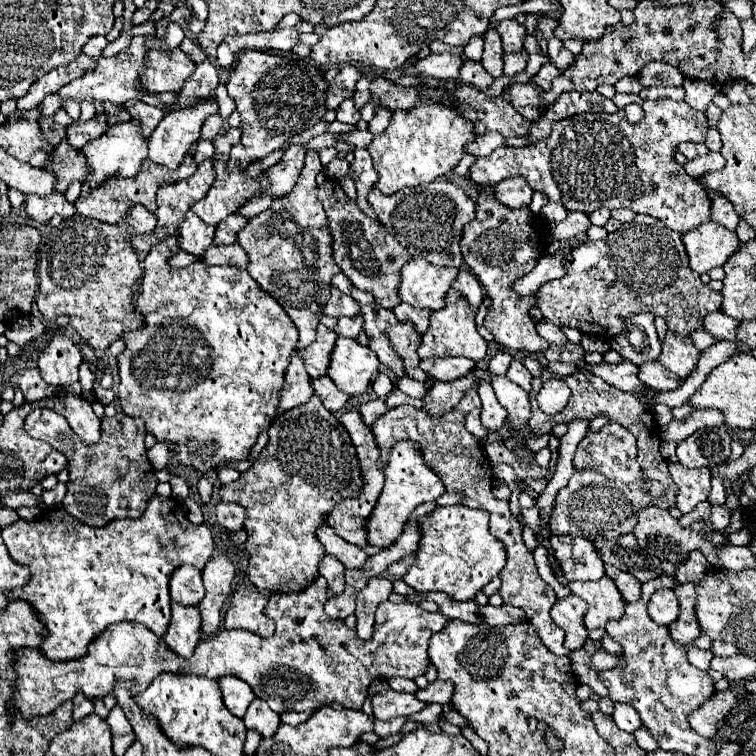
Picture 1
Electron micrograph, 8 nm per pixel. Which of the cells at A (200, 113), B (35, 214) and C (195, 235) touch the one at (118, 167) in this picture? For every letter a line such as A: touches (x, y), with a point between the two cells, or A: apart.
A: touches (147, 148)
B: apart
C: apart

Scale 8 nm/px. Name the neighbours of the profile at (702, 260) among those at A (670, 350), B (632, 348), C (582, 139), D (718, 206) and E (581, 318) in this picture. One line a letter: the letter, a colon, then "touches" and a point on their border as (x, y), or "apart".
A: apart
B: apart
C: touches (696, 227)
D: touches (723, 226)
E: touches (687, 257)

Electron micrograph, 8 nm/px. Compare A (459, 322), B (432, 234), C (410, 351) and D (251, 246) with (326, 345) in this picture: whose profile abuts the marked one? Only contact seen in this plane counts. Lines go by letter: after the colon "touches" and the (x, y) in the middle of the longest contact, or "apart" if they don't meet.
A: apart
B: apart
C: apart
D: touches (313, 341)

